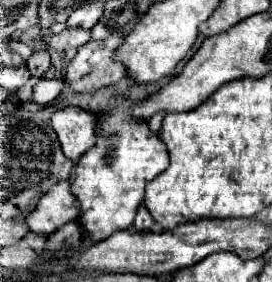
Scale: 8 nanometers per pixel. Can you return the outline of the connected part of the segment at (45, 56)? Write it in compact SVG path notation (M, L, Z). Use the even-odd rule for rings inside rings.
M45 49L33 51L33 55L27 59L27 69L31 77L43 77L45 71L49 69L49 53Z

